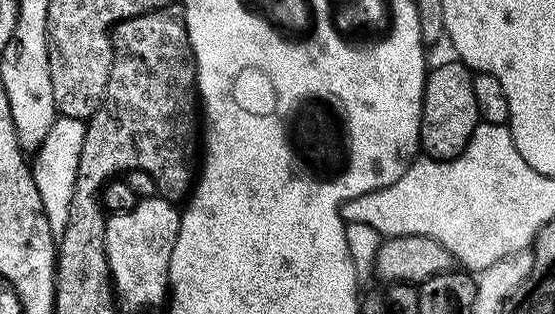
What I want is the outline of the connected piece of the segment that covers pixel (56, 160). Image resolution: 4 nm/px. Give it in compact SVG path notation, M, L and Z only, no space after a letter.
M63 115L56 117L55 122L46 134L45 140L34 153L31 162L34 183L37 184L38 194L41 196L46 218L49 220L50 230L56 236L63 234L67 224L86 128L84 119Z

